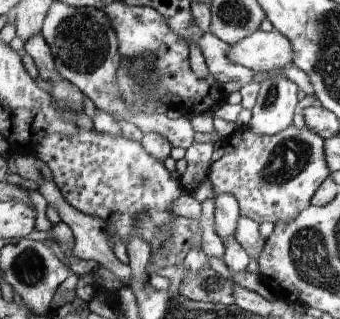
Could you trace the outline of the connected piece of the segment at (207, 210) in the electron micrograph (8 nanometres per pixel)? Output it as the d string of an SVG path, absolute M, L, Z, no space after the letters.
M208 198L201 203L202 217L198 220L202 231L201 249L208 257L216 257L224 262L225 245L215 230L215 198Z

